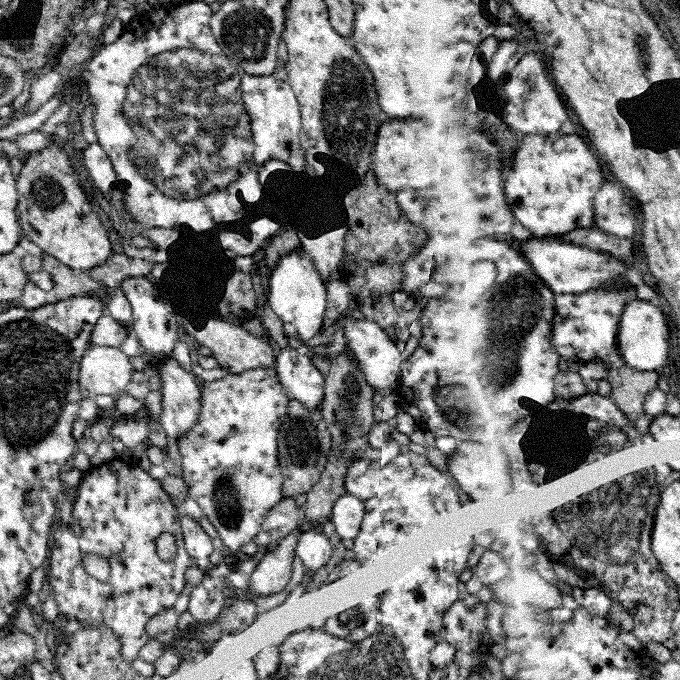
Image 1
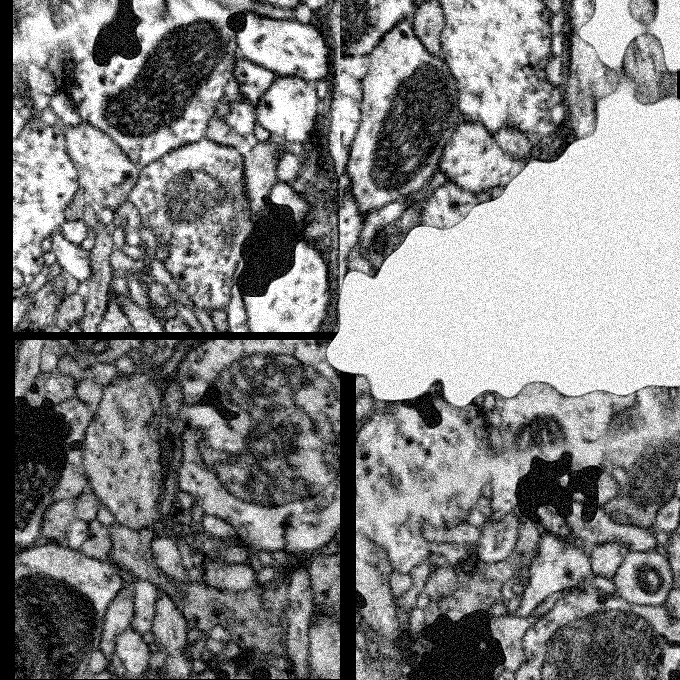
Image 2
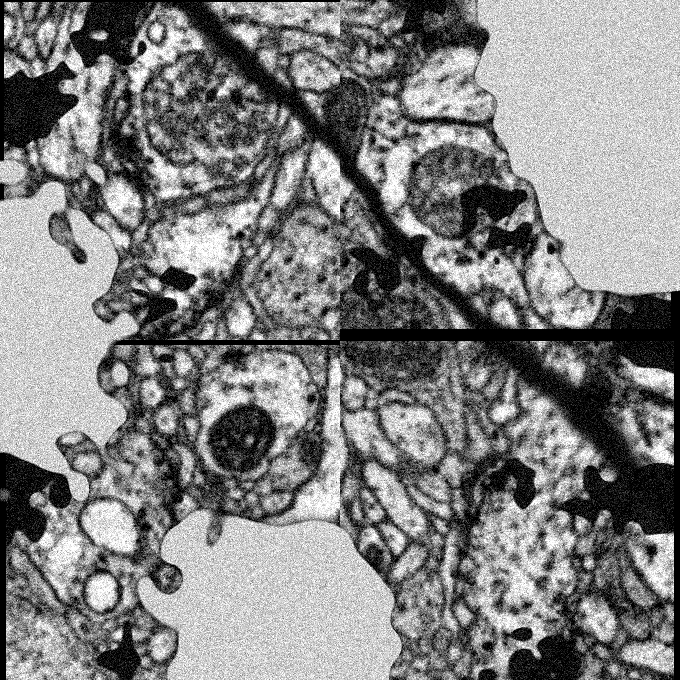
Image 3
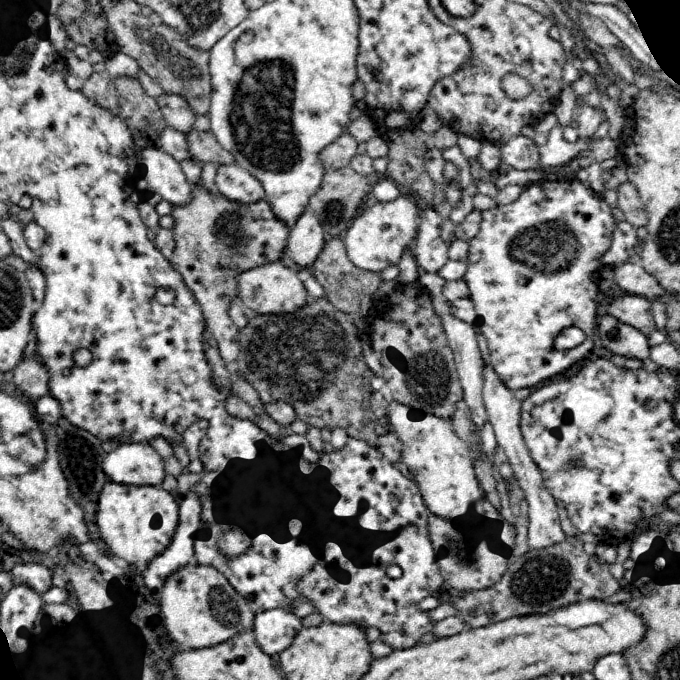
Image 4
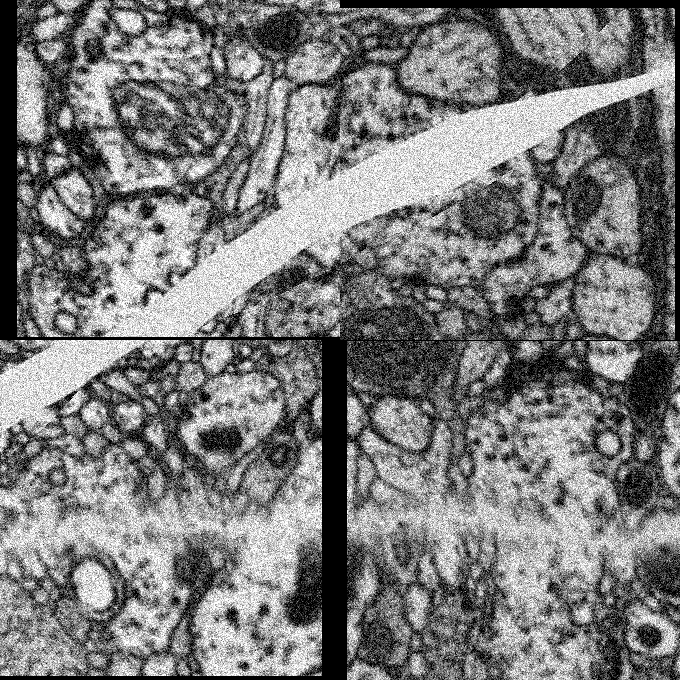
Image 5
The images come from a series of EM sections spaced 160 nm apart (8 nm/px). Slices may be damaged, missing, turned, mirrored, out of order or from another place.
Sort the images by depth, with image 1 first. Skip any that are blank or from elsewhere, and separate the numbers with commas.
1, 2, 3, 5, 4

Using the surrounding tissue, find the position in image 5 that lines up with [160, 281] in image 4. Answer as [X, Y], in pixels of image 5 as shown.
[480, 477]

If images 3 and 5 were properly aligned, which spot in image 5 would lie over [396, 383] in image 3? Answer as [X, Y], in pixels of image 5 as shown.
[405, 388]

